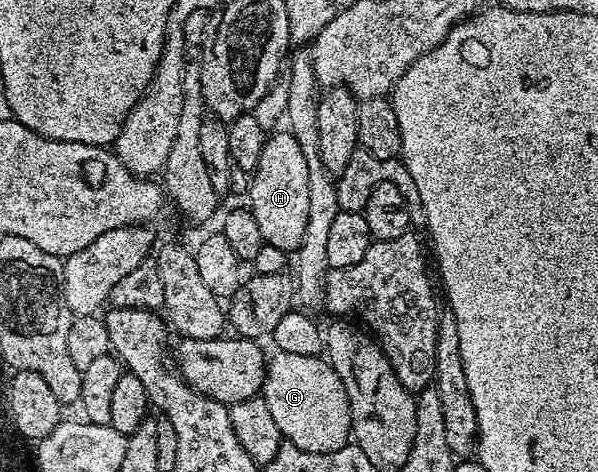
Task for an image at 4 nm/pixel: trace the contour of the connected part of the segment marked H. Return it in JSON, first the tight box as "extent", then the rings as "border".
{"extent":[249,130,309,254],"border":[[[279,130],[268,135],[261,150],[261,162],[257,162],[255,171],[250,173],[250,198],[249,207],[253,218],[257,218],[264,244],[277,246],[277,250],[288,254],[298,250],[301,238],[305,238],[305,222],[309,222],[309,166],[305,166],[305,154],[301,154],[301,146],[297,146],[297,138],[293,138],[290,131]]]}

